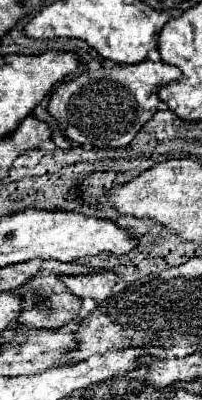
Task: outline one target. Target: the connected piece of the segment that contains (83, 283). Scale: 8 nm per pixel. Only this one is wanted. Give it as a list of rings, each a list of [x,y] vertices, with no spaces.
[[[99,271],[97,275],[87,277],[61,277],[63,283],[81,299],[93,299],[95,303],[105,301],[113,295],[115,285],[119,283],[119,277],[113,271]]]

